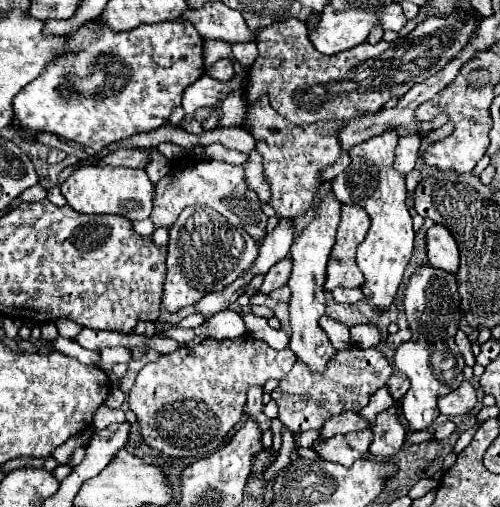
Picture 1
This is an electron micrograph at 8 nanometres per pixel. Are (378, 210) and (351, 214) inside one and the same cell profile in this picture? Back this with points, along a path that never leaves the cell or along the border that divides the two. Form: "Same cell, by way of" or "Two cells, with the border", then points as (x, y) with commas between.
Two cells, with the border (342, 204), (360, 205), (371, 219), (370, 230), (364, 241), (357, 248), (356, 263), (365, 277), (365, 283), (361, 288)

